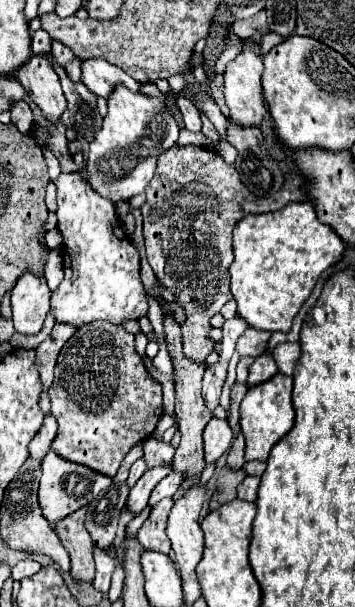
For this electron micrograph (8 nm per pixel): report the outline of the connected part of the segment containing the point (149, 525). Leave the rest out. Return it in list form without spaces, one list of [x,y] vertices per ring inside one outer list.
[[[163,498],[159,504],[151,508],[149,518],[139,528],[137,538],[145,550],[159,550],[163,554],[169,554],[171,542],[167,540],[165,526],[167,526],[167,516],[171,512],[171,506],[173,506],[173,498]]]

